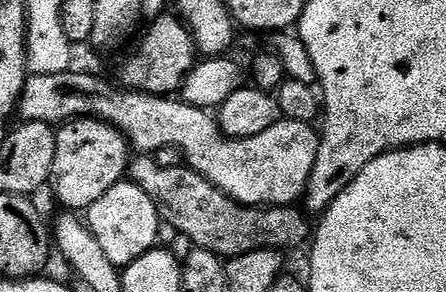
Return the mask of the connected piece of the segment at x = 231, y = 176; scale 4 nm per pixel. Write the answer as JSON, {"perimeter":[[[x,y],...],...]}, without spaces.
{"perimeter":[[[76,73],[31,75],[20,94],[19,117],[26,122],[49,124],[63,124],[77,118],[99,118],[102,122],[110,123],[115,130],[120,130],[128,139],[131,149],[144,156],[152,156],[166,146],[174,146],[184,152],[187,165],[197,170],[203,178],[210,179],[219,190],[242,205],[291,207],[299,203],[299,198],[301,201],[305,197],[320,147],[320,134],[312,131],[313,127],[309,123],[284,118],[266,128],[266,132],[258,132],[258,136],[226,138],[219,132],[214,133],[214,118],[209,111],[192,106],[186,101],[175,100],[170,96],[146,94],[143,90],[121,88],[119,85],[111,86],[92,74]]]}

